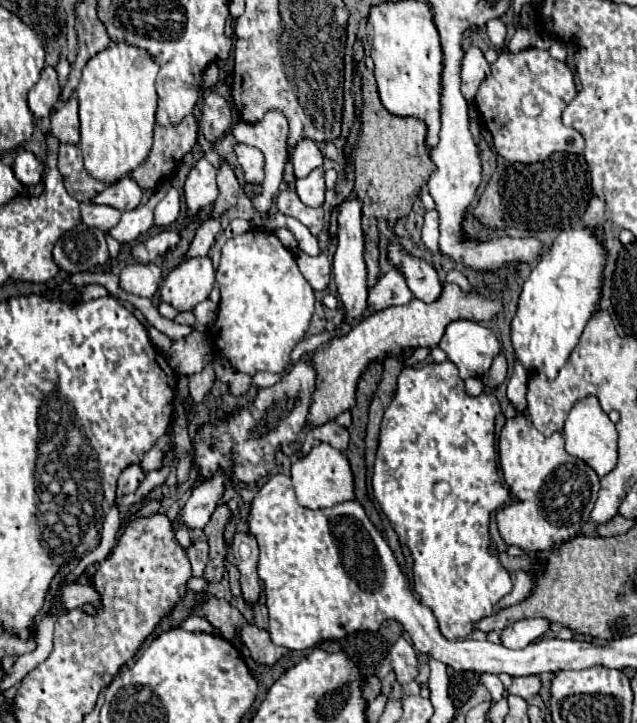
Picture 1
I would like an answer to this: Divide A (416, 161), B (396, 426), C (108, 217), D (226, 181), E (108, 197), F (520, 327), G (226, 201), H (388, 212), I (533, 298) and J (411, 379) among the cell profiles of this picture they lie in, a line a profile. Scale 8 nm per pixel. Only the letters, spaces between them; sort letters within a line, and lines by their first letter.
A H
B J
C
D G
E
F I

